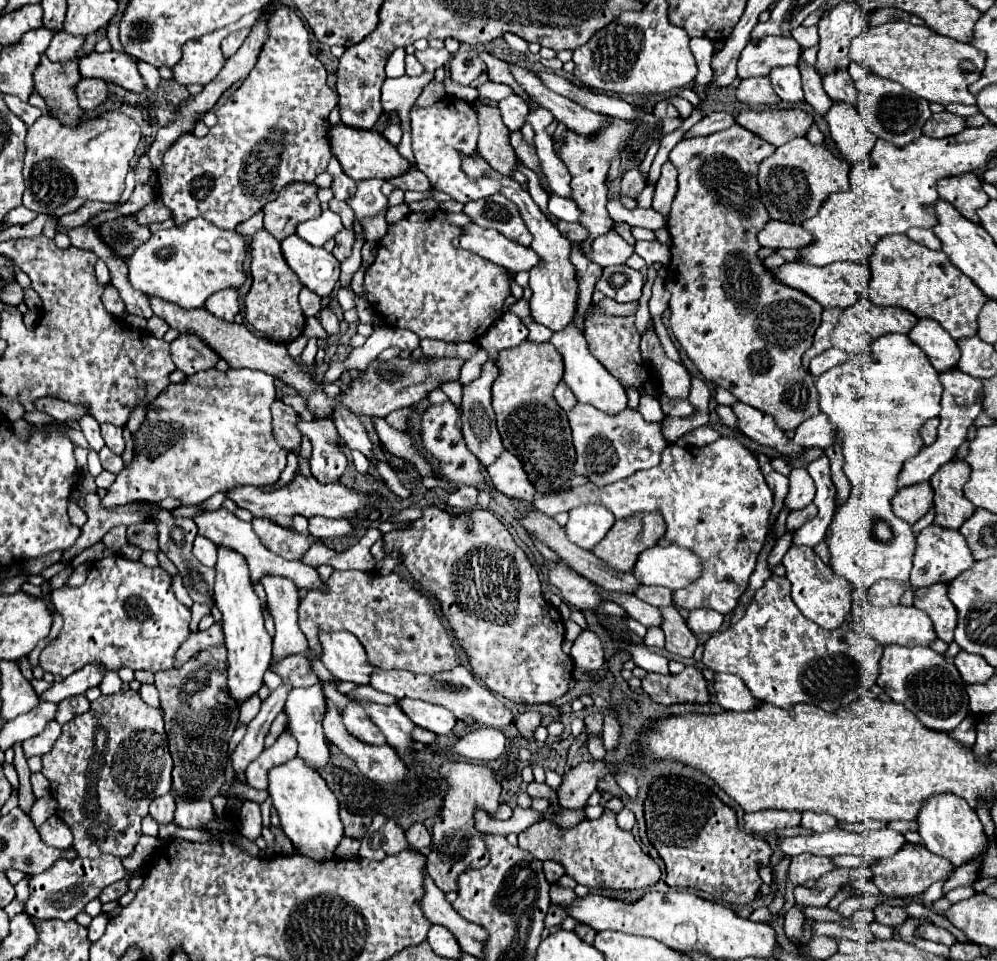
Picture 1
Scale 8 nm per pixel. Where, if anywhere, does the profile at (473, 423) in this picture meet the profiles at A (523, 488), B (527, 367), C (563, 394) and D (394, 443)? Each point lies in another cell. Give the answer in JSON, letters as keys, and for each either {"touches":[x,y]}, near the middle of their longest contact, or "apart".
{"A":{"touches":[495,459]},"B":{"touches":[492,404]},"C":"apart","D":"apart"}

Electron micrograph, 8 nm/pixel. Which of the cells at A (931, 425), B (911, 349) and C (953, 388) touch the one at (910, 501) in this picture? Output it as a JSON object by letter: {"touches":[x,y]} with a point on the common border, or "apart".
{"A":"apart","B":{"touches":[894,512]},"C":{"touches":[914,483]}}

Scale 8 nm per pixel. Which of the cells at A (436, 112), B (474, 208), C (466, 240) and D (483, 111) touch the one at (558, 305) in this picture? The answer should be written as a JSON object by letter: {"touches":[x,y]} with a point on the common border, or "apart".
{"A":{"touches":[478,178]},"B":{"touches":[520,216]},"C":{"touches":[536,255]},"D":{"touches":[491,165]}}

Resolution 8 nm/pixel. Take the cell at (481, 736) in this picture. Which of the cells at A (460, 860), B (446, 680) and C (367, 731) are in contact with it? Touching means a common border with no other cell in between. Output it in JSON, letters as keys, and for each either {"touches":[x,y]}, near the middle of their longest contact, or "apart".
{"A":{"touches":[475,762]},"B":{"touches":[491,726]},"C":"apart"}

